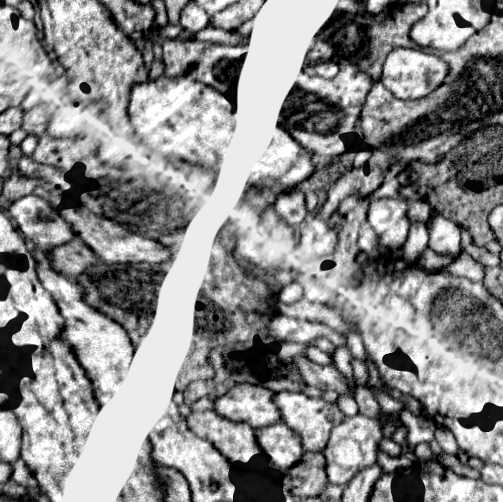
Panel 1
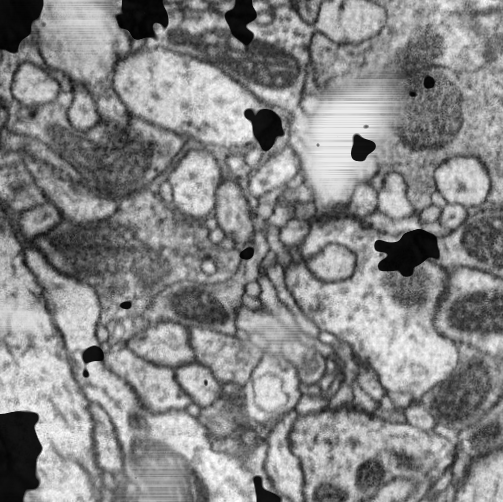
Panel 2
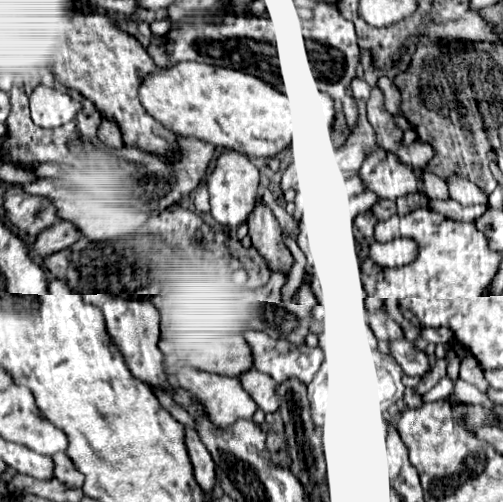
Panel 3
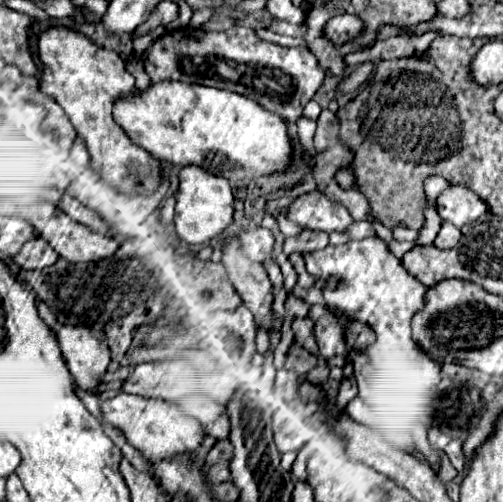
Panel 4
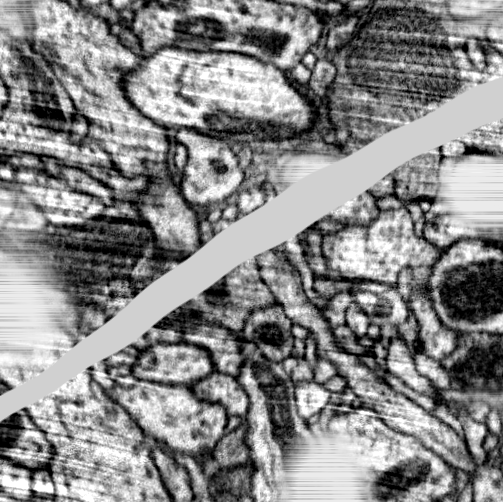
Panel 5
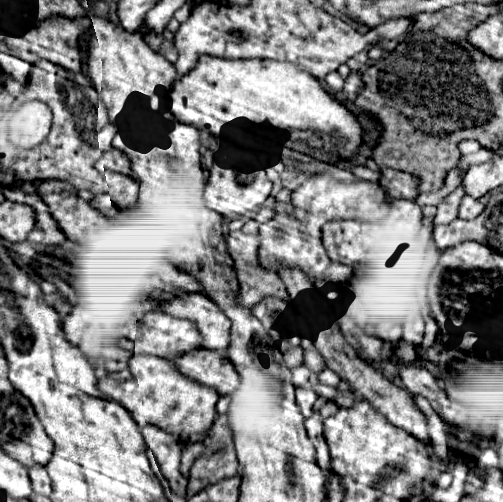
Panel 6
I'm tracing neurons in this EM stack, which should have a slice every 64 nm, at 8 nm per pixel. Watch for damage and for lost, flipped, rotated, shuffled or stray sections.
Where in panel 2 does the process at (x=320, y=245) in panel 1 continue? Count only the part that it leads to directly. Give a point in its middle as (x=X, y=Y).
(x=278, y=171)

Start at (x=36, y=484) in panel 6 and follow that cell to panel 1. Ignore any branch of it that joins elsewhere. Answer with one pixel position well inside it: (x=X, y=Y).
(x=22, y=475)

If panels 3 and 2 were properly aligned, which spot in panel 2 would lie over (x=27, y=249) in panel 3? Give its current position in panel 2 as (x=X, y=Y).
(x=2, y=226)

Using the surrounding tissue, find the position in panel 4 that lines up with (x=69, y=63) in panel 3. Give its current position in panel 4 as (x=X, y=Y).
(x=51, y=70)

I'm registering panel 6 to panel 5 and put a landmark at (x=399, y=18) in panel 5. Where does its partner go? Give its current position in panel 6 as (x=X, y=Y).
(x=438, y=45)

